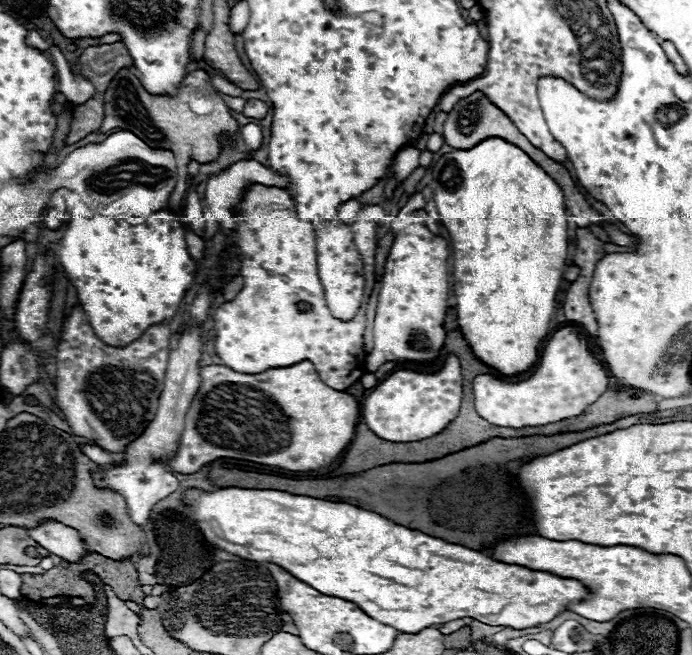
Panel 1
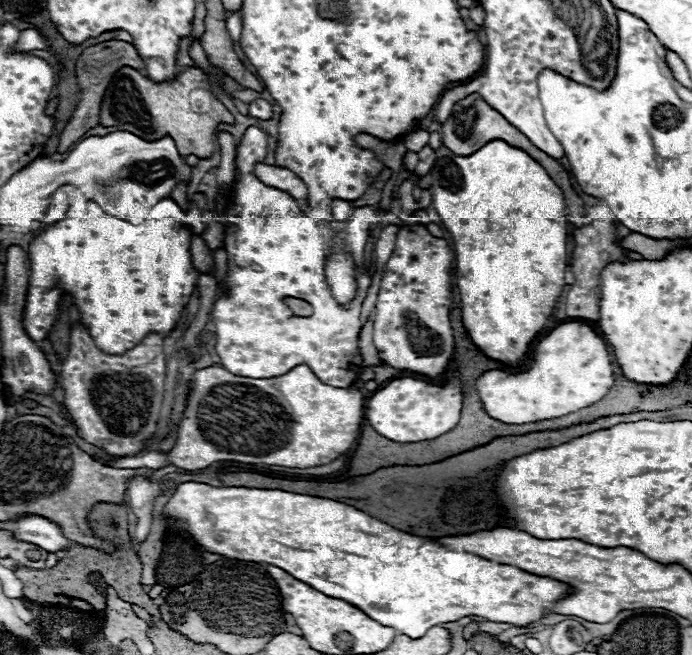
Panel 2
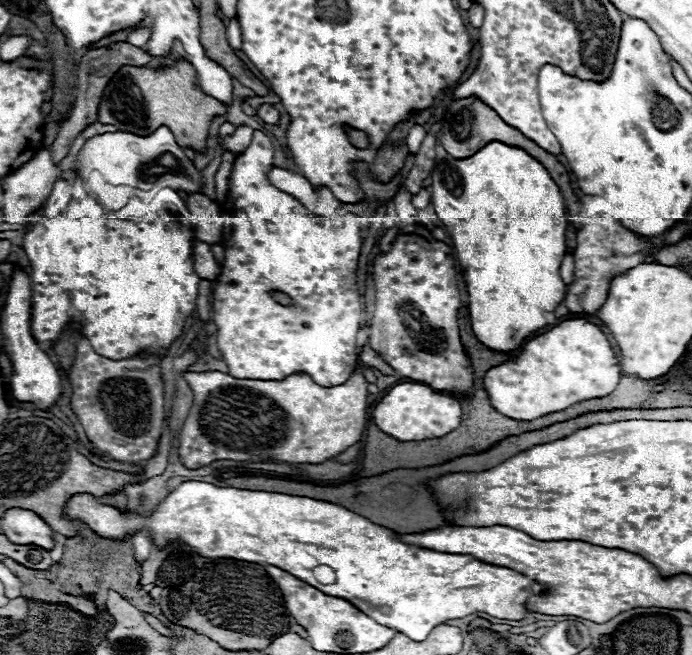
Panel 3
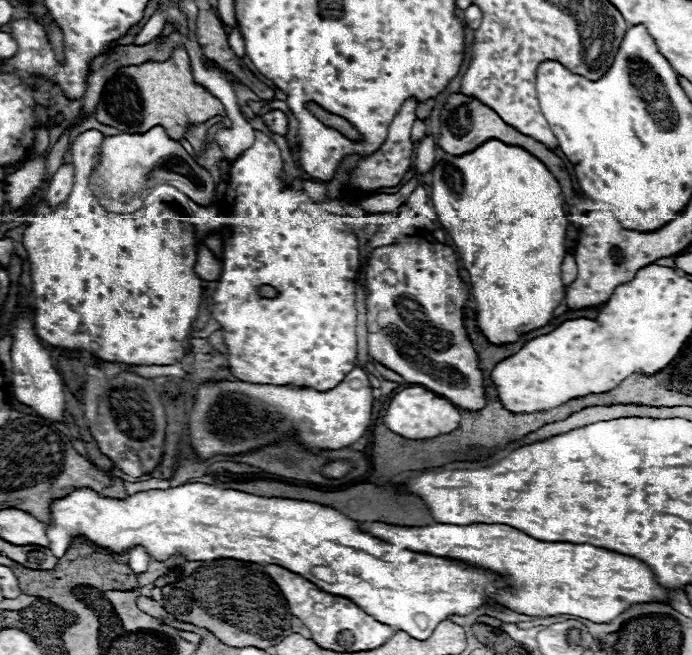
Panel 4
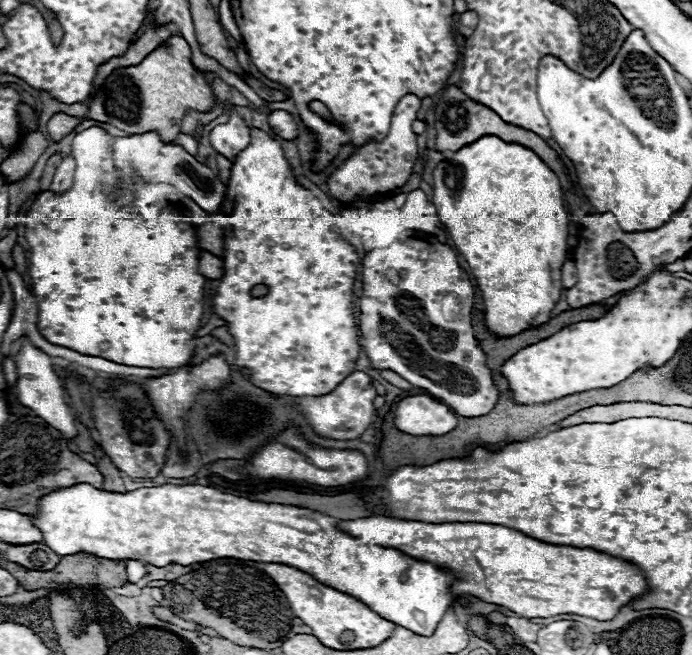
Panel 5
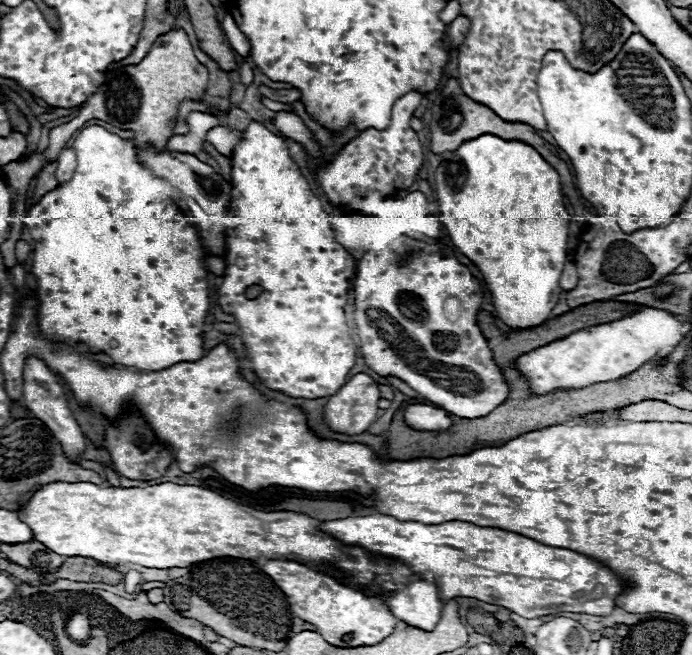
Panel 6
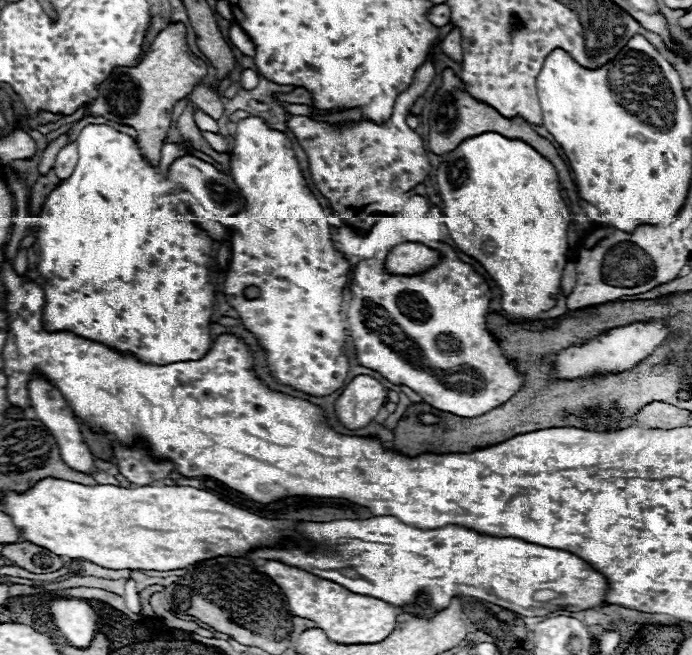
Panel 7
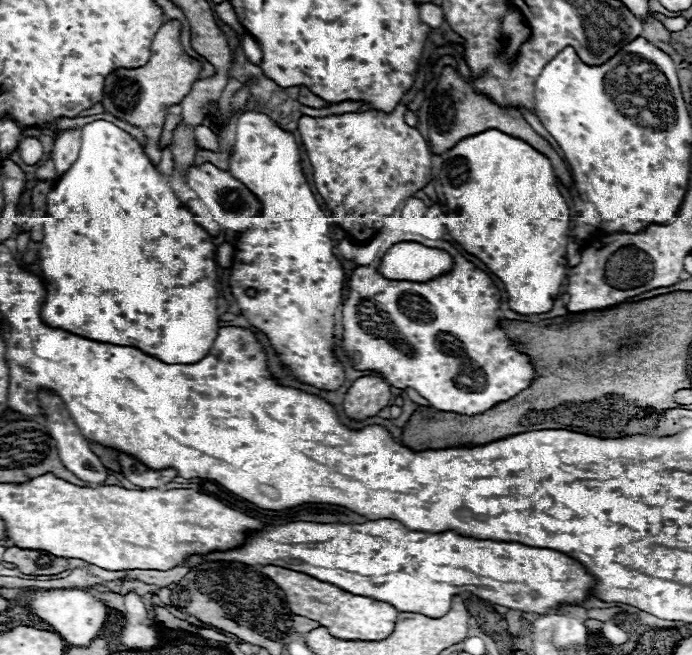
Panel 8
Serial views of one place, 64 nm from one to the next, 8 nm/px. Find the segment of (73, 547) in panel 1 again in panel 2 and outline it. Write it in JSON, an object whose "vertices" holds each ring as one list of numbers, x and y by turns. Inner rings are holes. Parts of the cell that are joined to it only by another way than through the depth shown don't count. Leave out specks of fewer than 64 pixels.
{"vertices":[[34,514,14,520,12,532,22,542,36,542,36,546,40,546,48,552,60,552,70,544,70,540,64,538,62,530,54,522,50,522,42,516,34,516]]}

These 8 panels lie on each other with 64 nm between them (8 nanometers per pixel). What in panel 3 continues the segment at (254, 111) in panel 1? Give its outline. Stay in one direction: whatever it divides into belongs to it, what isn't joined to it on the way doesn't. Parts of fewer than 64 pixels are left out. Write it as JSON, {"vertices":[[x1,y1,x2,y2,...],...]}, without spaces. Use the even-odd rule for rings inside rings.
{"vertices":[[264,104,260,110,258,110,258,116,266,122,266,124,278,124,280,122,280,112,274,108,274,106,268,106,268,104]]}

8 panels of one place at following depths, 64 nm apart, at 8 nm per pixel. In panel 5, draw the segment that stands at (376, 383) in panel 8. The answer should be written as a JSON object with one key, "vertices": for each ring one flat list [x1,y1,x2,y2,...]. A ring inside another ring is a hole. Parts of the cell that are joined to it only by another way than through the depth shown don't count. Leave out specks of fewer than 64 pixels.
{"vertices":[[352,372,336,390,332,390,326,396,304,396,304,398,284,396,284,398,296,400,300,404,302,412,306,414,308,422,318,434,326,438,336,438,336,440,354,440,354,438,360,438,364,430,372,424,376,414,376,406,374,406,376,396,378,394,372,384,372,378,364,372]]}

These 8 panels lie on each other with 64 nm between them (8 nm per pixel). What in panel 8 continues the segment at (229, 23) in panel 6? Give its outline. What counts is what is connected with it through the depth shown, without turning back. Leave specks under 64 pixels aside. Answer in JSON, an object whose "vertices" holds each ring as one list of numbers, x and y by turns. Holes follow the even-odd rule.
{"vertices":[[246,34,246,36,240,40,240,44,242,44,242,48,244,48,246,58,248,58,252,64,260,66,260,62,262,62,262,50,260,50,260,46,256,44,256,40,254,40,250,34]]}

